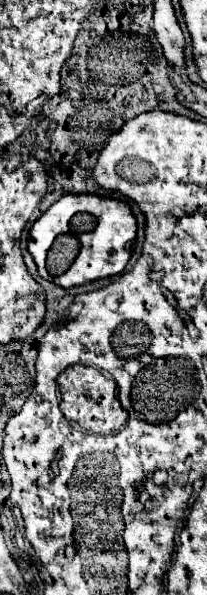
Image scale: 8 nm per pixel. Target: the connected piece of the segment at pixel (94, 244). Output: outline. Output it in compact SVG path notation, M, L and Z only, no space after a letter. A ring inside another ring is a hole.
M66 194L62 196L56 204L52 204L32 226L30 230L30 238L28 238L28 250L38 266L38 272L42 278L70 288L70 286L80 286L98 278L106 278L106 276L114 276L120 274L126 266L114 266L114 248L126 248L126 234L122 232L122 228L114 228L114 216L128 216L132 222L132 232L136 238L136 218L132 214L132 208L128 202L116 200L116 198L108 198L108 196L100 196L100 194ZM64 232L72 232L78 236L82 248L80 254L76 256L76 260L72 262L72 266L60 274L60 276L52 276L46 270L46 254L54 242L54 236L64 234Z

